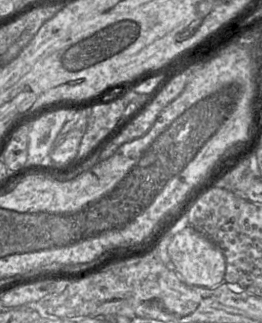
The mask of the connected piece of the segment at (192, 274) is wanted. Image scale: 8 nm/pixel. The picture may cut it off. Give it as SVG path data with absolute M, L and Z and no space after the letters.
M191 226L174 235L168 255L173 270L188 285L211 288L224 282L224 254L214 242Z

